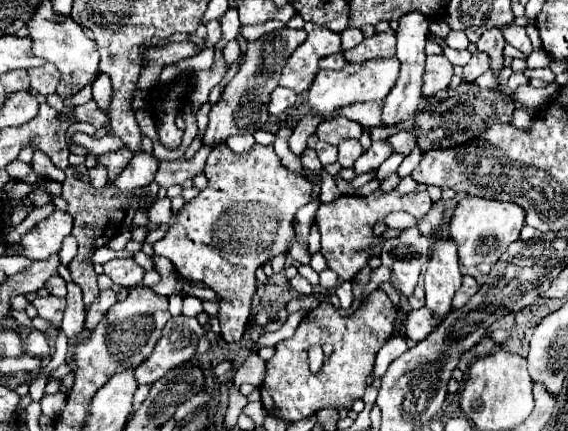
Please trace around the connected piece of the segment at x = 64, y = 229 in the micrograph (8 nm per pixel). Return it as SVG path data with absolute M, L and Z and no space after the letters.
M53 211L19 239L17 253L31 261L43 261L51 253L59 253L61 241L71 233L71 229L73 217L65 211Z

